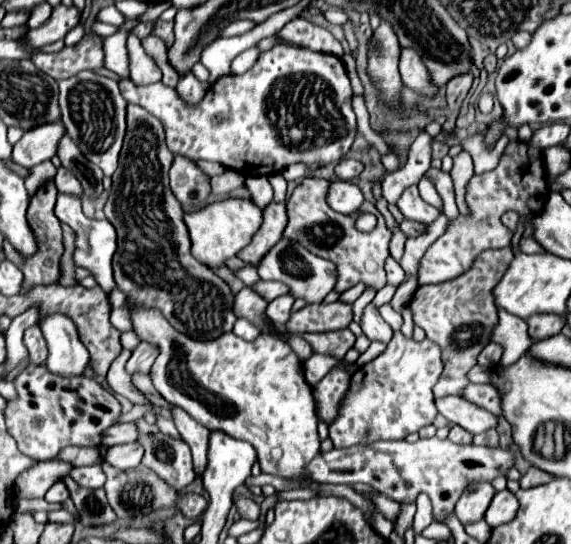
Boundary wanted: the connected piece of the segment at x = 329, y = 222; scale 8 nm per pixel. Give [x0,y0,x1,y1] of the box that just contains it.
[285,178,391,292]

